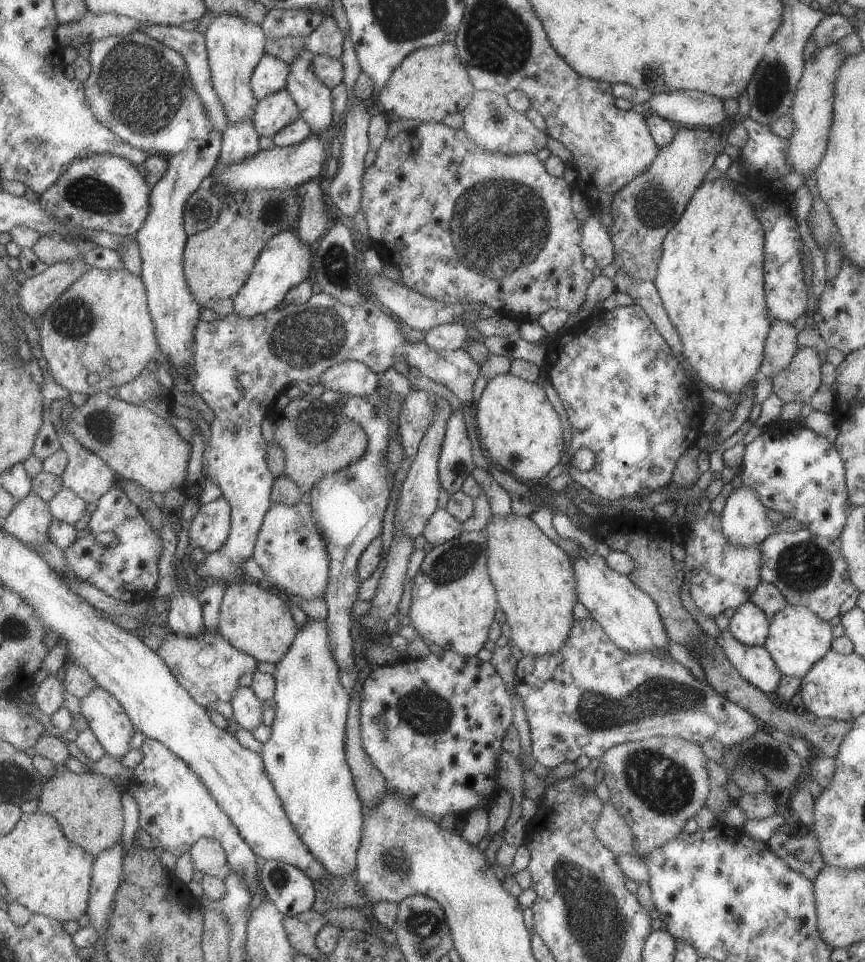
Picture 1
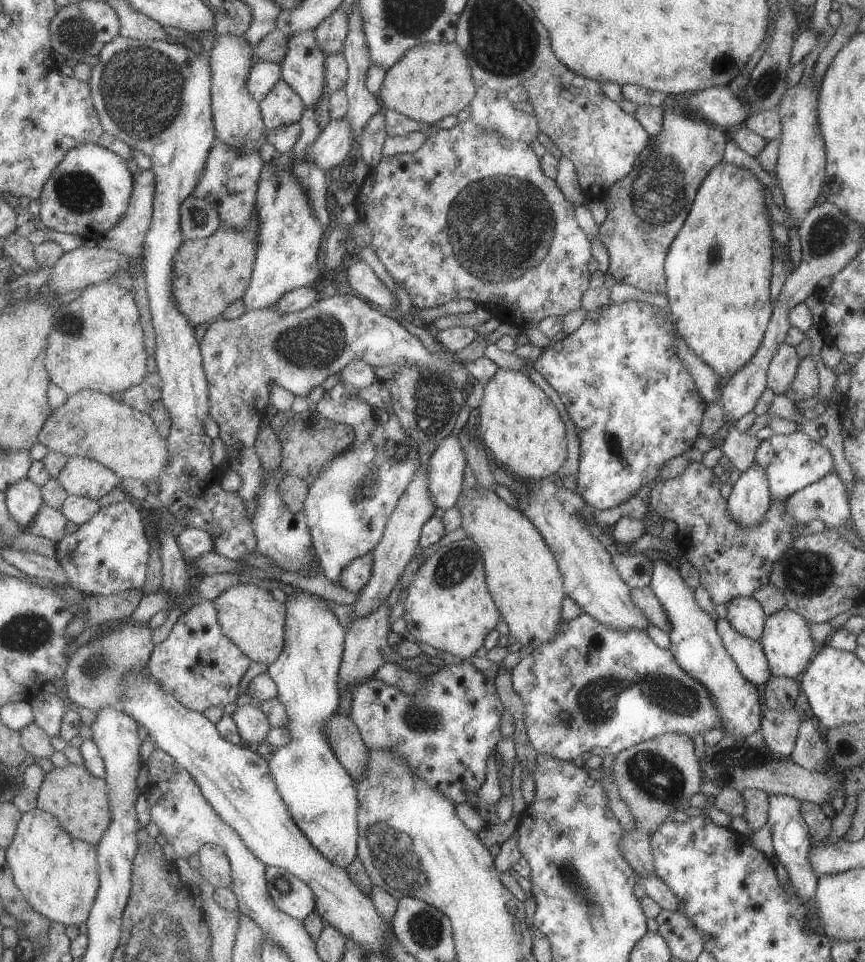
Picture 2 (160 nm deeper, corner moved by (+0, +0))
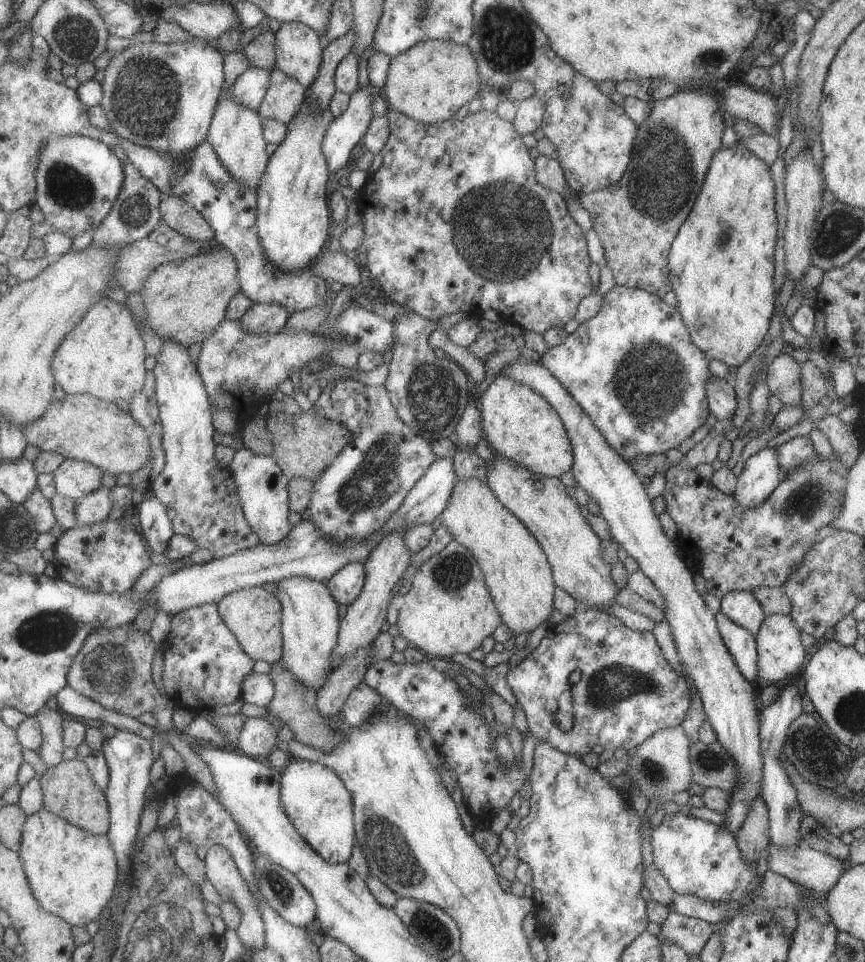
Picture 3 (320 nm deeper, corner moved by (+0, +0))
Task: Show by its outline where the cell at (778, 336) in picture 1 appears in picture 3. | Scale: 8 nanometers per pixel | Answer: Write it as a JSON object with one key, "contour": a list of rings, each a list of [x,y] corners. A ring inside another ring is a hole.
{"contour":[[[781,352],[773,357],[766,371],[766,385],[770,394],[776,396],[784,406],[799,406],[803,410],[800,364],[789,352]]]}

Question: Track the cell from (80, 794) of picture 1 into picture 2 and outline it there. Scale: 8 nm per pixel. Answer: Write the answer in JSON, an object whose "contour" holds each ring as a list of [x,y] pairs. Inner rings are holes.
{"contour":[[[69,764],[46,774],[41,787],[38,808],[53,813],[75,837],[98,845],[112,821],[109,785],[96,777],[84,764]]]}

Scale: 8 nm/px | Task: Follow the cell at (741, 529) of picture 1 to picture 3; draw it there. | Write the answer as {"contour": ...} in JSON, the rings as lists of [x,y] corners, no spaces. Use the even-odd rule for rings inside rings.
{"contour":[[[767,445],[744,461],[732,494],[740,505],[752,507],[763,502],[779,484],[782,473],[774,448]]]}

